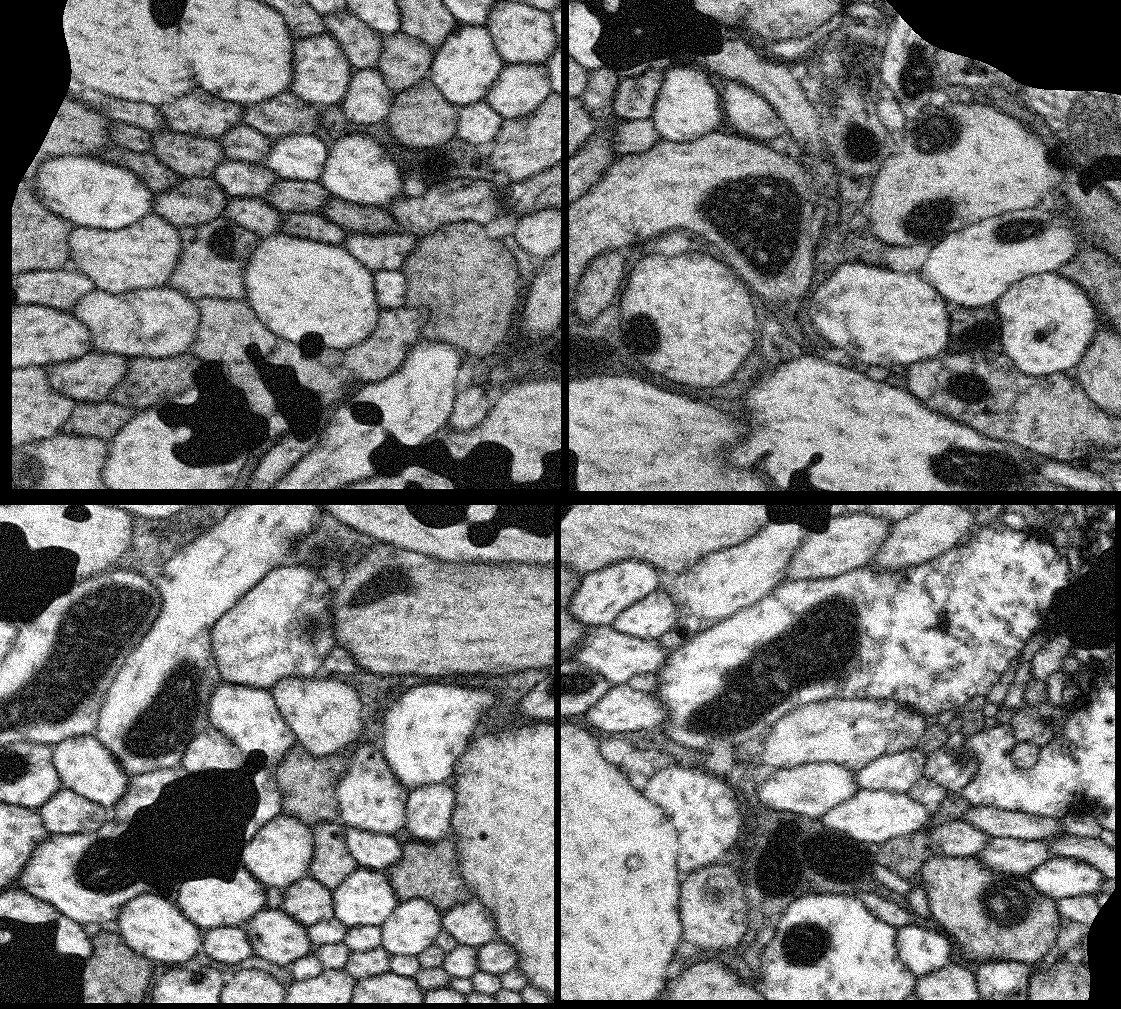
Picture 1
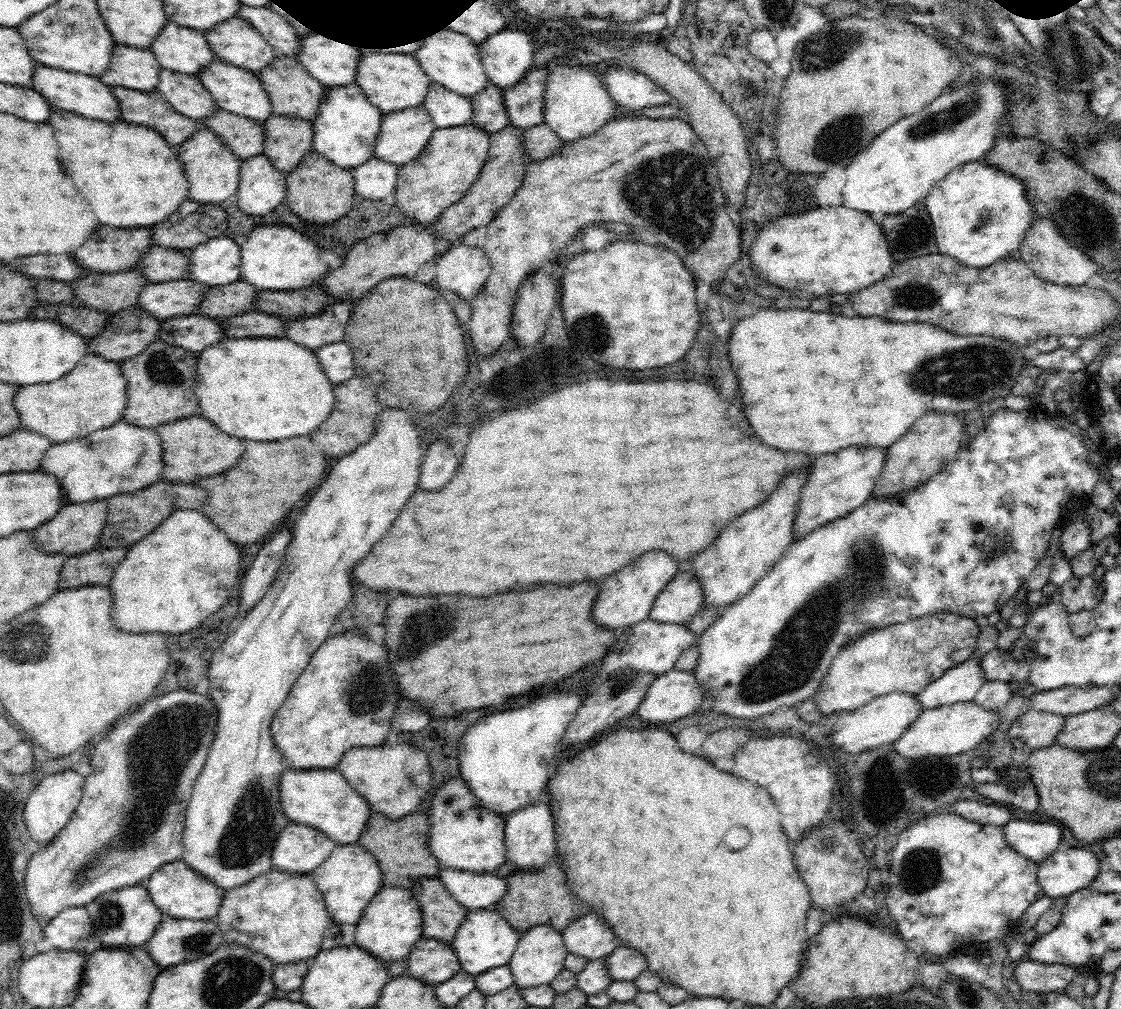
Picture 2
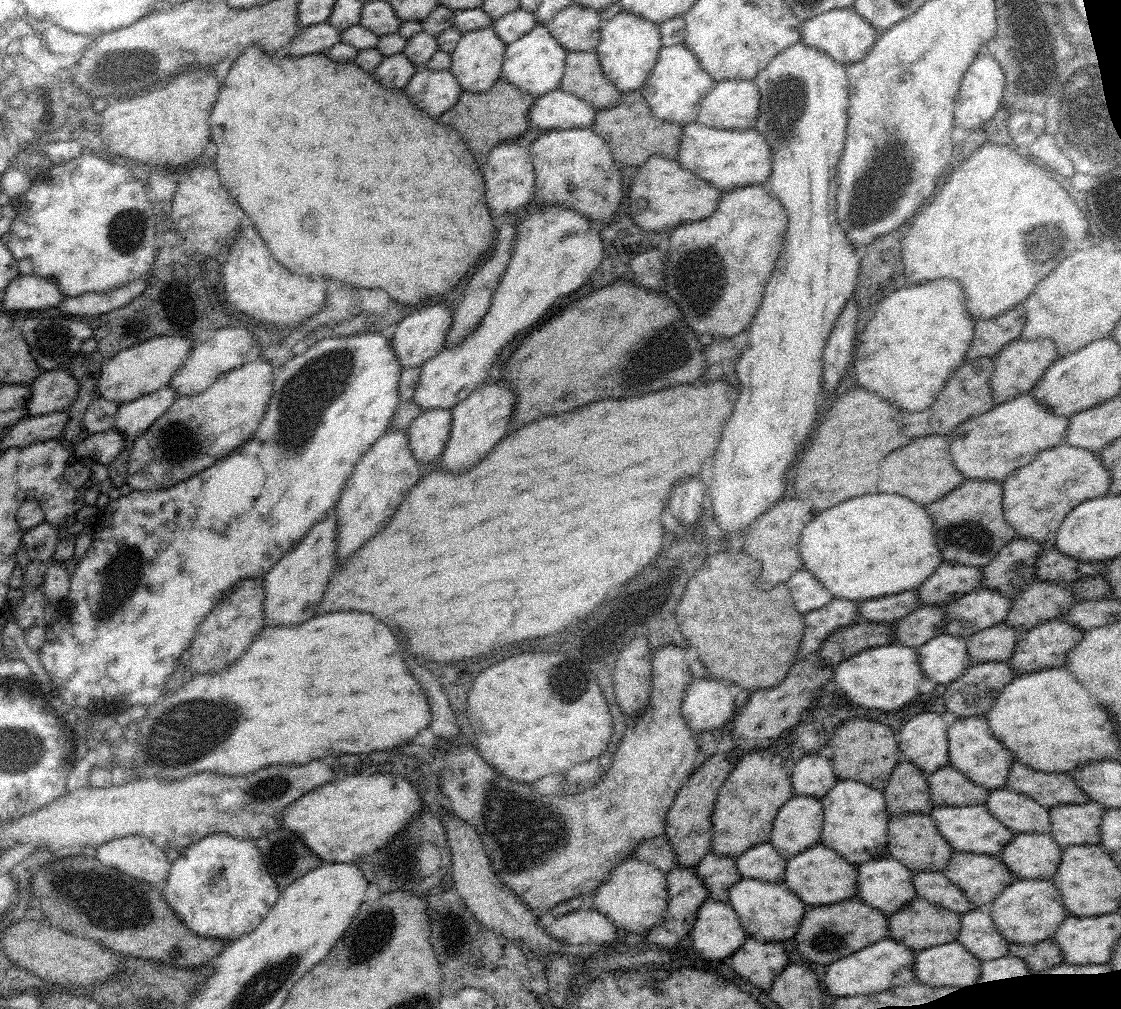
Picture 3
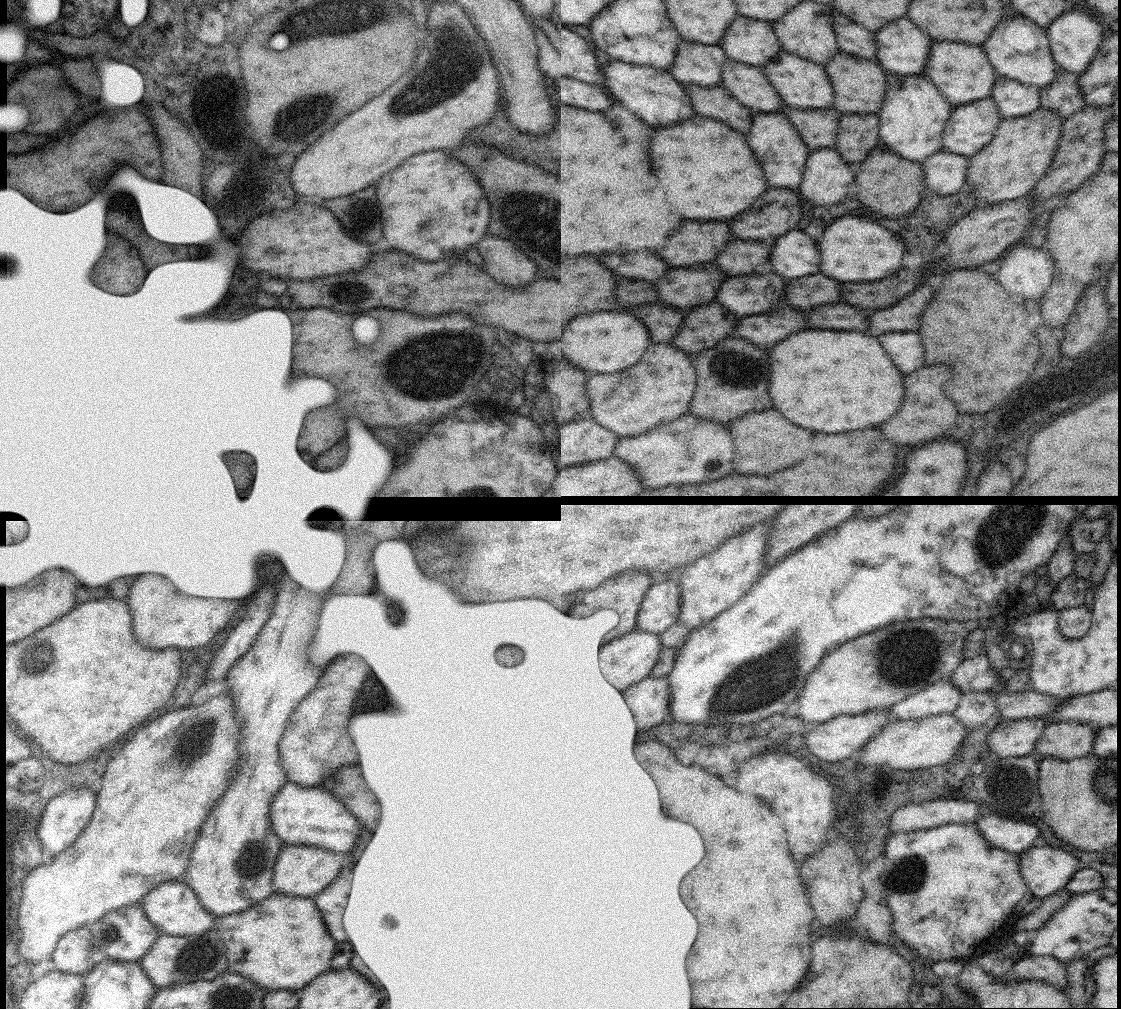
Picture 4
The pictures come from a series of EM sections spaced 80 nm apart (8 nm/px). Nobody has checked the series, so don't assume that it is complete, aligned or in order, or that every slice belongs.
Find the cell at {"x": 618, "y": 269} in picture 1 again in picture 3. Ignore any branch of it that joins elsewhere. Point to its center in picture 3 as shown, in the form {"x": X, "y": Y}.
{"x": 631, "y": 675}

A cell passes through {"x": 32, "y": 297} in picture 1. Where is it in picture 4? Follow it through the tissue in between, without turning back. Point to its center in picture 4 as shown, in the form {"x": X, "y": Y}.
{"x": 585, "y": 441}

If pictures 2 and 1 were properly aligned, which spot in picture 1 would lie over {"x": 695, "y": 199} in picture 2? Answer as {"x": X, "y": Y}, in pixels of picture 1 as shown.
{"x": 782, "y": 234}

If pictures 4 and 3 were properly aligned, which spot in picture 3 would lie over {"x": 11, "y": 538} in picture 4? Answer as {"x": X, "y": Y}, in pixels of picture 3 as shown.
{"x": 1095, "y": 354}

